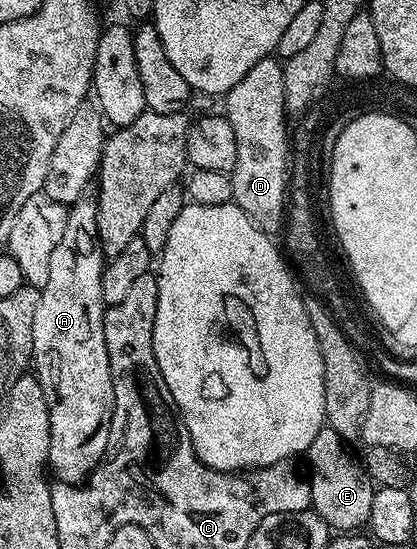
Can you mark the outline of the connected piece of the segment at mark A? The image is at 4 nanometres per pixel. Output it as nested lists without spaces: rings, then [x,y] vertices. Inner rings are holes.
[[[85,197],[68,207],[66,230],[62,233],[62,241],[58,241],[58,246],[50,256],[50,273],[46,276],[46,285],[39,288],[40,304],[34,312],[31,366],[36,379],[42,385],[42,393],[46,397],[50,413],[50,471],[53,476],[56,474],[55,478],[62,483],[79,485],[85,482],[88,476],[105,462],[109,454],[112,414],[116,406],[112,370],[104,336],[106,304],[102,297],[102,281],[105,266],[106,256],[98,237],[96,200]]]

